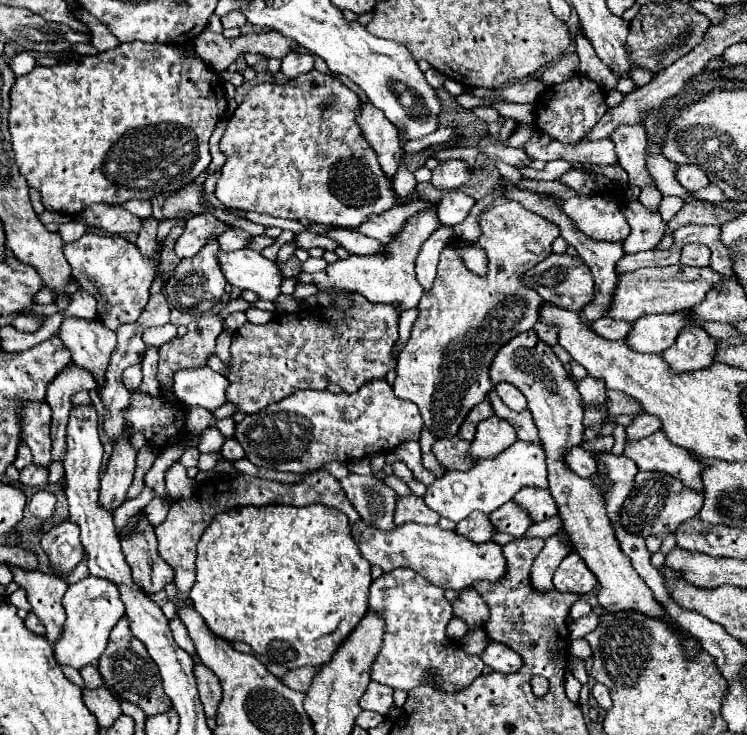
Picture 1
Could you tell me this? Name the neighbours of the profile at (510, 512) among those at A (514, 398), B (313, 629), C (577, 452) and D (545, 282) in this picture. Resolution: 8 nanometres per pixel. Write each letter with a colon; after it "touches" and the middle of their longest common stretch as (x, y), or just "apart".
A: apart
B: apart
C: apart
D: apart

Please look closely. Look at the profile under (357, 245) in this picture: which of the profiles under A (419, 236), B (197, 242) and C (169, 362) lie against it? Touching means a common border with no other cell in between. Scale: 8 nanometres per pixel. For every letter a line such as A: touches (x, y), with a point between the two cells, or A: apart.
A: touches (368, 252)
B: apart
C: apart

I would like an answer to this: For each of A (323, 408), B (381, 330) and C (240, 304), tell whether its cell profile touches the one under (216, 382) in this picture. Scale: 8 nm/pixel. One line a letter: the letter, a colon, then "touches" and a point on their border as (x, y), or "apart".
A: apart
B: touches (228, 387)
C: apart

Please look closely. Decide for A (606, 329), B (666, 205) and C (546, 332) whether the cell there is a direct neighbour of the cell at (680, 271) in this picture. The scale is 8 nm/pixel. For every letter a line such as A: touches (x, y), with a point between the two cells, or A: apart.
A: touches (619, 319)
B: apart
C: apart

